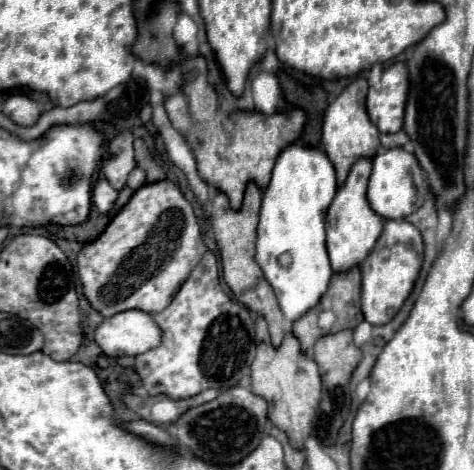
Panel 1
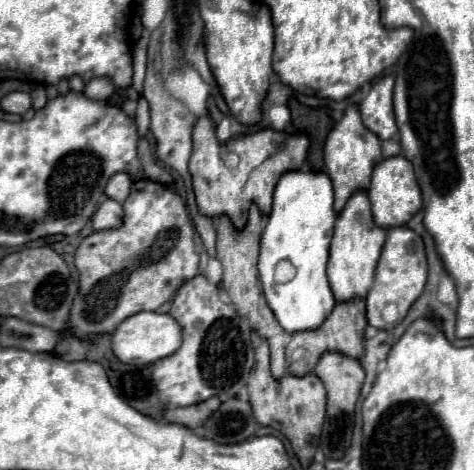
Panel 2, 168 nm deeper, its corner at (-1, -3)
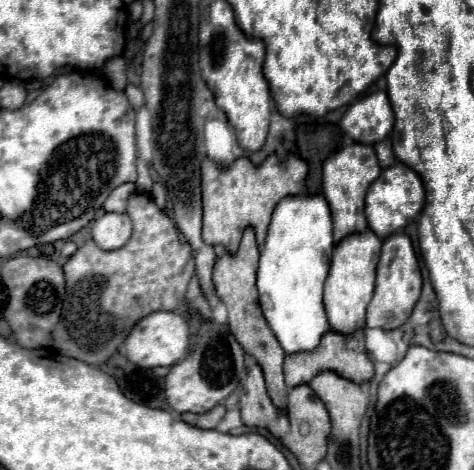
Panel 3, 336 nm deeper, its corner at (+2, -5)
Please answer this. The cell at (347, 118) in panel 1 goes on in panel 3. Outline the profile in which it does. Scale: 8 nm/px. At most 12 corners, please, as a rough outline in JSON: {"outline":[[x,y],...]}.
{"outline":[[350,142],[324,160],[334,240],[366,228],[364,196],[380,164]]}

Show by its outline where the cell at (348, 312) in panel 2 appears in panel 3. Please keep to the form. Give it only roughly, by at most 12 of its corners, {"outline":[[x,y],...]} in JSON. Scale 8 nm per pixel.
{"outline":[[328,330],[318,348],[286,354],[290,388],[334,370],[352,382],[374,376],[364,332]]}

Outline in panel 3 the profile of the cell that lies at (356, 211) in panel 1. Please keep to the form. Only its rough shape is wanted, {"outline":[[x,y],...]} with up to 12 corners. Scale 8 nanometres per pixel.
{"outline":[[382,238],[334,246],[324,284],[330,328],[364,328]]}

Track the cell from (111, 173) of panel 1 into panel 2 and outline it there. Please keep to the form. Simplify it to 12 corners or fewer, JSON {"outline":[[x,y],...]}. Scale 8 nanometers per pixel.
{"outline":[[115,174],[105,188],[105,196],[125,202],[131,190],[127,174]]}

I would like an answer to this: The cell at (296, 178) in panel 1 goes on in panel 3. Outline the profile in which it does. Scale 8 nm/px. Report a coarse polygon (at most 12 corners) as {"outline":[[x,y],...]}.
{"outline":[[322,194],[276,204],[258,292],[286,352],[316,348],[332,218]]}

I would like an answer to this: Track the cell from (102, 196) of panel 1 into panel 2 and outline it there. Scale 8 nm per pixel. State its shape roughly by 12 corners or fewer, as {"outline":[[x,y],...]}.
{"outline":[[107,198],[93,216],[93,230],[123,222],[123,206]]}

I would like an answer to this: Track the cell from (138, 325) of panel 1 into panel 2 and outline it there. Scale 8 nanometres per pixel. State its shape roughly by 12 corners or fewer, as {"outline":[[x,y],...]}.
{"outline":[[139,312],[113,332],[115,356],[153,364],[181,346],[171,314]]}

